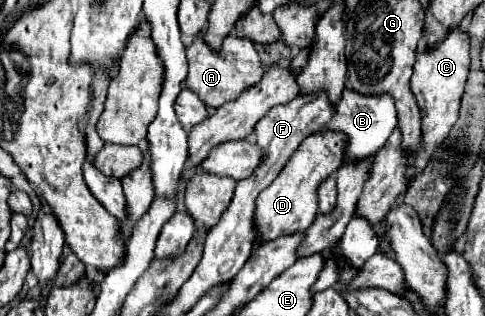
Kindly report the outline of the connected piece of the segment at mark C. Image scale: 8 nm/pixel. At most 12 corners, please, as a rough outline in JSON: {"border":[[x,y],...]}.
{"border":[[469,37],[417,53],[411,91],[433,159],[459,117]]}

